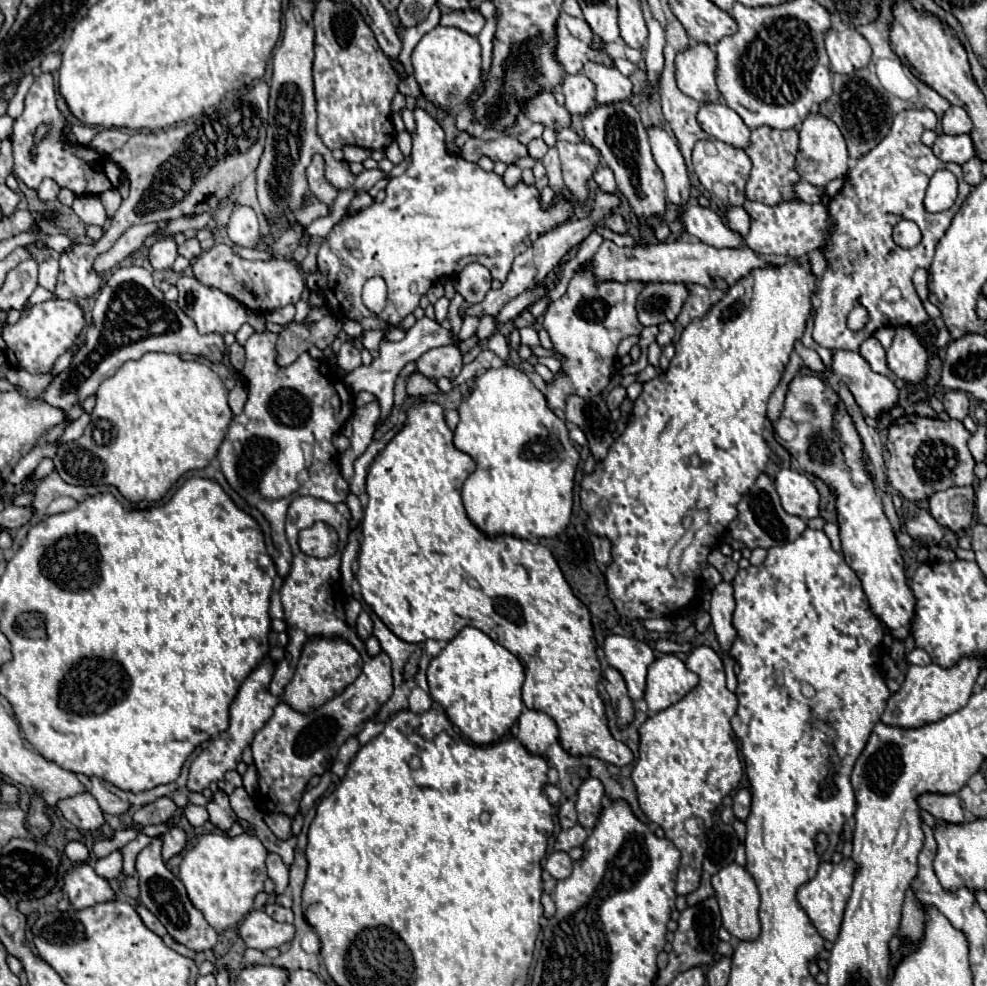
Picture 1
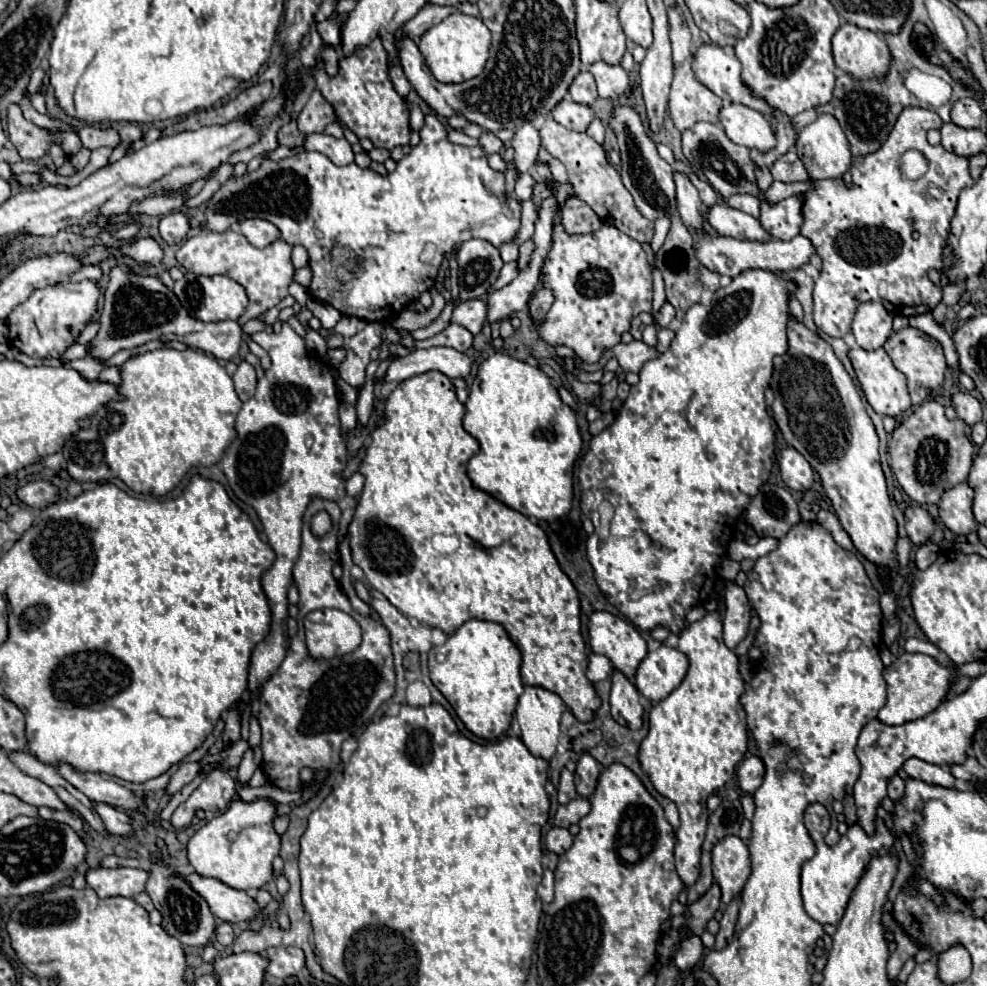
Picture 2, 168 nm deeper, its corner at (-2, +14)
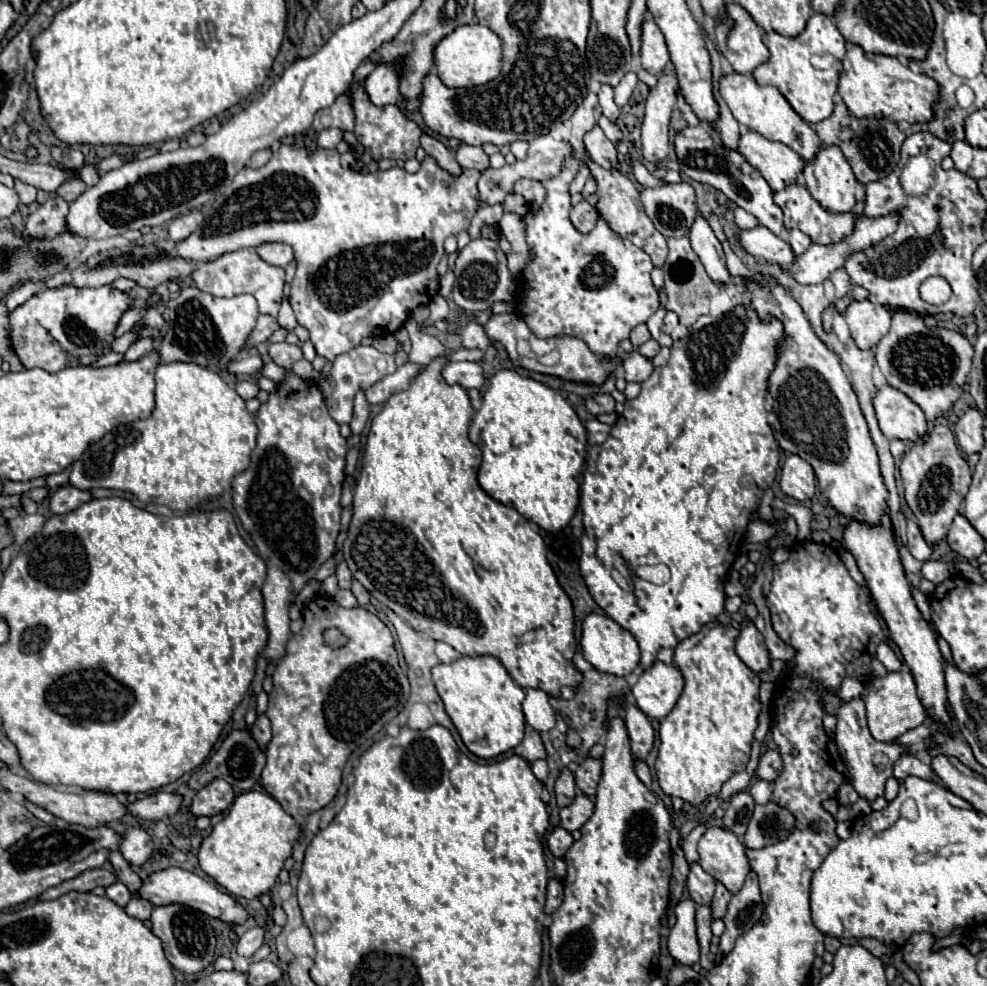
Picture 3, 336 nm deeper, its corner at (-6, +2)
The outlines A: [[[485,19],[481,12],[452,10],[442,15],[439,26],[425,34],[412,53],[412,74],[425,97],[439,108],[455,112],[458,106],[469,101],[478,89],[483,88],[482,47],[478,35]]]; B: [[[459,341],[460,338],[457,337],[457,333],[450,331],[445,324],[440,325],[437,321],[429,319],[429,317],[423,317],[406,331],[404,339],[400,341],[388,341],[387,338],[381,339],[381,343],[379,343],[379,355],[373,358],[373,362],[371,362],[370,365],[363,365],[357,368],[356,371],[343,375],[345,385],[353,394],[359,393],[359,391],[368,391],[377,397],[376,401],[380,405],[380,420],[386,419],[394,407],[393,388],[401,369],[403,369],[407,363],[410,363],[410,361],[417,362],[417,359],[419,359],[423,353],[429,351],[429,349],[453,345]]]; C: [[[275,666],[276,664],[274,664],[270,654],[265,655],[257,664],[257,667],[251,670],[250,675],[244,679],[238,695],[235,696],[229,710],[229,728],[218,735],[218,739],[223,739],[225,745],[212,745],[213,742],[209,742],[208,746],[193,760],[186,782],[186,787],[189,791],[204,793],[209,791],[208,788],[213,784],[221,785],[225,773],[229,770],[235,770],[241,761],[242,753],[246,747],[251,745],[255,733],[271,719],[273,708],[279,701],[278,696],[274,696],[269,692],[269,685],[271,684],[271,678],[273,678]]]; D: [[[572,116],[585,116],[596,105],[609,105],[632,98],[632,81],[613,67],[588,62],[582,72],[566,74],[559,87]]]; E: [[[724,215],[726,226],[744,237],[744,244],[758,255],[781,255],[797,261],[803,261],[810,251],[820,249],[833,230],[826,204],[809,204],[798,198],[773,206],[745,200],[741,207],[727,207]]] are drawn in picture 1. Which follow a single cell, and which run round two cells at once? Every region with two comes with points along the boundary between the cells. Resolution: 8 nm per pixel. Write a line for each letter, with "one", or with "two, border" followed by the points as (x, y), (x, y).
A: two, border (439, 25), (456, 26), (477, 37)
B: one
C: one
D: two, border (581, 72), (593, 83), (595, 87), (595, 102), (597, 104)
E: two, border (742, 206), (749, 217), (749, 230), (744, 237)

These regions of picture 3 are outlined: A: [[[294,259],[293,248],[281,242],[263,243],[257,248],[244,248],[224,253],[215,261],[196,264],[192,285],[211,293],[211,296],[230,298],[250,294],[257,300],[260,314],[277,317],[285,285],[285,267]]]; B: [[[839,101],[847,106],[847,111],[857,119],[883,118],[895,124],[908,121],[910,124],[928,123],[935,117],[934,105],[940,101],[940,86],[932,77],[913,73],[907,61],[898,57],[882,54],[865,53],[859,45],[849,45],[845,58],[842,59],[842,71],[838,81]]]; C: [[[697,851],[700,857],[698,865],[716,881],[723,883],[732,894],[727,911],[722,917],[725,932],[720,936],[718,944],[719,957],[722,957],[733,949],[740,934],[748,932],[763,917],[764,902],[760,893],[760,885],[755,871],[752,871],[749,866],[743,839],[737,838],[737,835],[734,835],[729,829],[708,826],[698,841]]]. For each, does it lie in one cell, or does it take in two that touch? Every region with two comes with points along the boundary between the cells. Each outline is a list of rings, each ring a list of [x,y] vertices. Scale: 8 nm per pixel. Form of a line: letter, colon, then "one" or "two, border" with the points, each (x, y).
A: two, border (256, 248), (256, 252), (264, 260), (284, 268)
B: one
C: two, border (750, 869), (738, 891), (732, 894)

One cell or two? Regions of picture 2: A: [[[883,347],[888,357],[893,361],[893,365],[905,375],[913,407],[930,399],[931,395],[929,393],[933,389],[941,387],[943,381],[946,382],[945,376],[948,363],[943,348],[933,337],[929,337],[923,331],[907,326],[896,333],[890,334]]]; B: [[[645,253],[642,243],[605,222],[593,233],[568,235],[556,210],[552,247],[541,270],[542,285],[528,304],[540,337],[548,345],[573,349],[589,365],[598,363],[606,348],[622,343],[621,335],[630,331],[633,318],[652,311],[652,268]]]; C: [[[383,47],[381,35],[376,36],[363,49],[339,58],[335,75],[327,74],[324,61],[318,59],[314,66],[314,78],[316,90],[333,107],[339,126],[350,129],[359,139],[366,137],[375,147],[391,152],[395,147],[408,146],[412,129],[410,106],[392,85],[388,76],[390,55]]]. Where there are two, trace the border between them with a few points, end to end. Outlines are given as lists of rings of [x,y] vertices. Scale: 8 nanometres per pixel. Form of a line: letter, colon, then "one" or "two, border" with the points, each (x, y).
A: one
B: two, border (542, 285), (551, 290), (554, 299), (543, 321), (536, 324)
C: one

